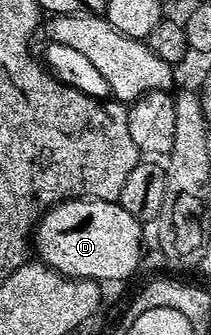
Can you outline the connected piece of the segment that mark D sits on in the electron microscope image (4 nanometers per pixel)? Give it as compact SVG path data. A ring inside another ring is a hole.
M73 199L53 205L40 218L34 229L34 253L43 264L67 277L86 277L90 281L120 281L128 277L140 265L140 229L141 222L130 215L115 201L94 201L91 199Z

